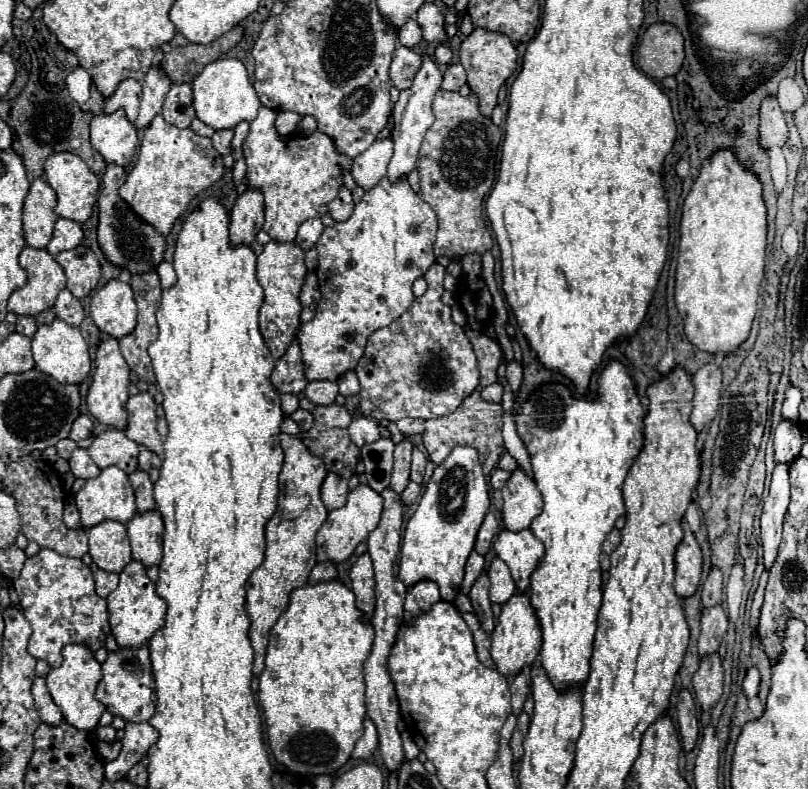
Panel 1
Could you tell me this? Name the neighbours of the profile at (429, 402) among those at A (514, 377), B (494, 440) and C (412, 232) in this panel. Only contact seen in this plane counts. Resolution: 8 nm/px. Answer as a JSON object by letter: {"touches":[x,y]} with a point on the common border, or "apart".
{"A":"apart","B":{"touches":[450,412]},"C":{"touches":[379,328]}}

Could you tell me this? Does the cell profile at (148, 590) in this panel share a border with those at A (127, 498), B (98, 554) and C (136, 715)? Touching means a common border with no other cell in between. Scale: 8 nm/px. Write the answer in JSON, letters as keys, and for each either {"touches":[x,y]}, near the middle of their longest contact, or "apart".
{"A":"apart","B":{"touches":[125,565]},"C":{"touches":[131,647]}}

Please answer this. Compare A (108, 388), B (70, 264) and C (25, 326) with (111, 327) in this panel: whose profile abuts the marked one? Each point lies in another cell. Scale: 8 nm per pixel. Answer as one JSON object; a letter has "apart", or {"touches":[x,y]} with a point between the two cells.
{"A":{"touches":[111,336]},"B":{"touches":[94,290]},"C":"apart"}

